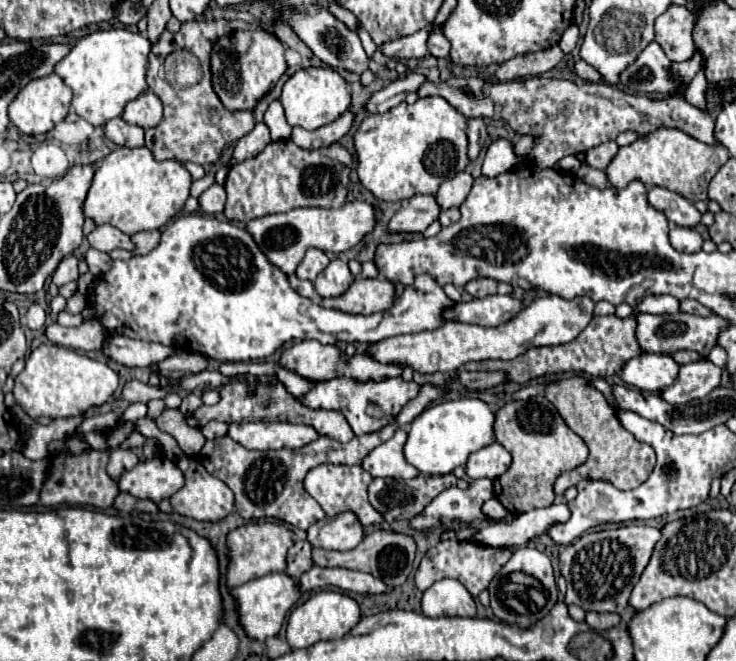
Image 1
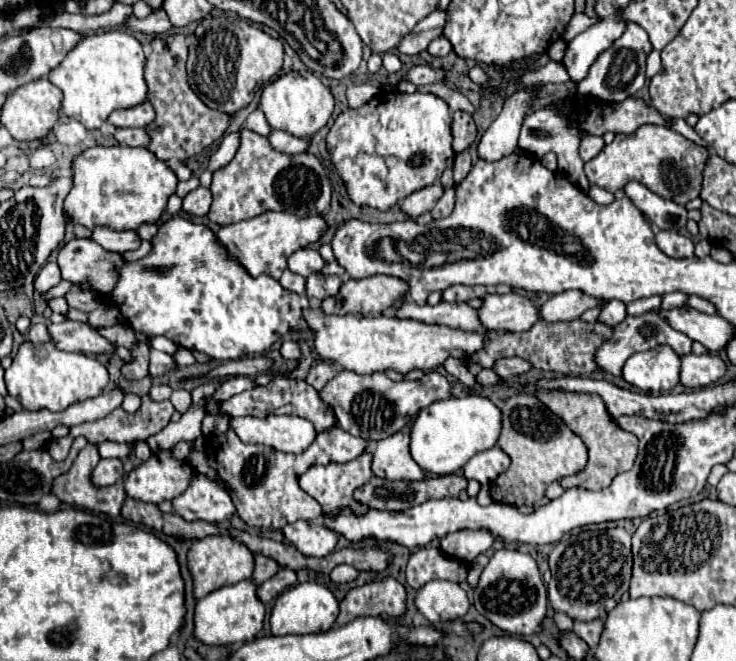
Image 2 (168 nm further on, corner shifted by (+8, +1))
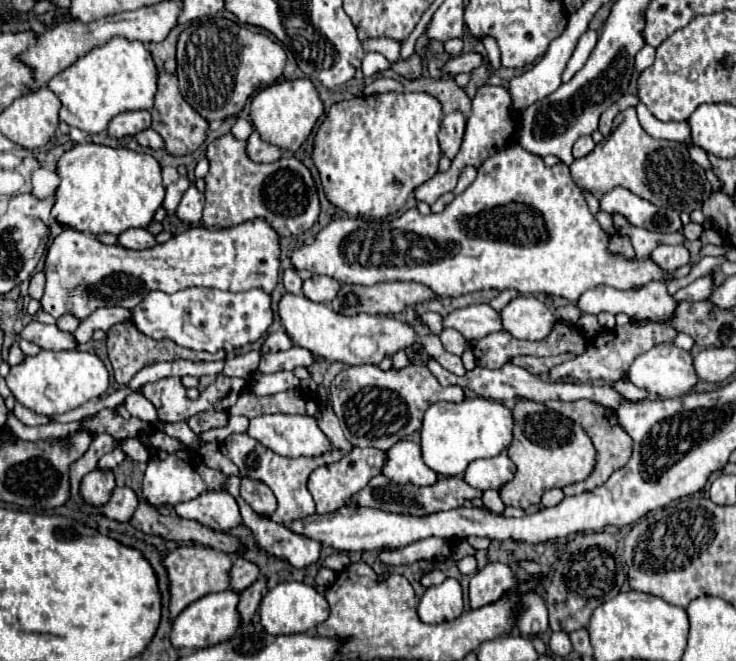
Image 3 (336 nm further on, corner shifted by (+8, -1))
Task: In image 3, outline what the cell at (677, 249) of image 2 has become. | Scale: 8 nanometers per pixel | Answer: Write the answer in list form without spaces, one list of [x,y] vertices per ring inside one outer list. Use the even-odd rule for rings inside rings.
[[[662,244],[658,246],[654,252],[652,252],[652,260],[664,268],[664,270],[676,270],[680,266],[686,266],[690,262],[690,252],[684,244],[678,244],[678,246],[668,246],[668,244]]]

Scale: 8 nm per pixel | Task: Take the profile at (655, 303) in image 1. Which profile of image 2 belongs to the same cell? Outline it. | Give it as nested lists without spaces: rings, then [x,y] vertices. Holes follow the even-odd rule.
[[[670,292],[670,294],[664,294],[662,298],[662,308],[678,308],[678,306],[684,306],[688,302],[688,294],[684,292]]]

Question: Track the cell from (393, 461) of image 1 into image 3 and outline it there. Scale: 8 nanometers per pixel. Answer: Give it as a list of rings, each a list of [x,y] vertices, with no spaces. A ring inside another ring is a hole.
[[[400,440],[398,444],[394,444],[388,452],[386,464],[382,474],[396,482],[396,484],[416,484],[416,486],[430,486],[436,482],[436,472],[430,470],[424,462],[422,462],[422,454],[420,454],[420,446],[410,442],[410,440]]]

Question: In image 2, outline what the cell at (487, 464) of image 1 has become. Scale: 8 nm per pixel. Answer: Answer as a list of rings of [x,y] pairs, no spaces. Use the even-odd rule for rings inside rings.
[[[496,446],[496,448],[490,448],[488,452],[480,452],[480,454],[472,456],[472,460],[468,460],[468,464],[462,470],[468,480],[478,480],[480,484],[490,484],[508,466],[510,466],[508,454]]]

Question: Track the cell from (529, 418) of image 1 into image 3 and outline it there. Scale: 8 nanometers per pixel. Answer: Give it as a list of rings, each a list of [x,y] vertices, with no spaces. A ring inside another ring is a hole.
[[[518,400],[512,408],[514,416],[514,440],[506,454],[516,464],[516,474],[500,488],[500,498],[506,506],[528,508],[538,504],[542,494],[550,488],[564,488],[590,476],[596,464],[596,450],[580,424],[564,418],[544,404],[532,400]],[[544,412],[544,432],[542,432]]]

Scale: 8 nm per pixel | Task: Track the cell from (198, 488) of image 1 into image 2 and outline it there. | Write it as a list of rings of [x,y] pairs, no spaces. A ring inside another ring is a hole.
[[[194,474],[190,488],[172,500],[174,512],[184,520],[206,520],[212,524],[226,522],[234,512],[232,498],[204,474]]]

